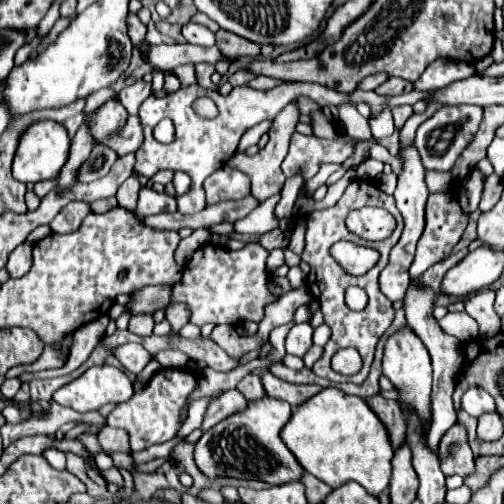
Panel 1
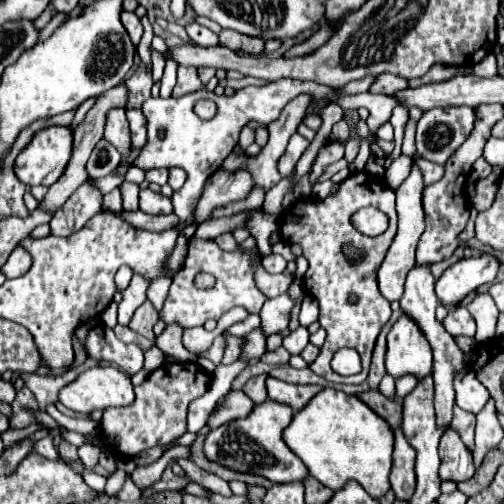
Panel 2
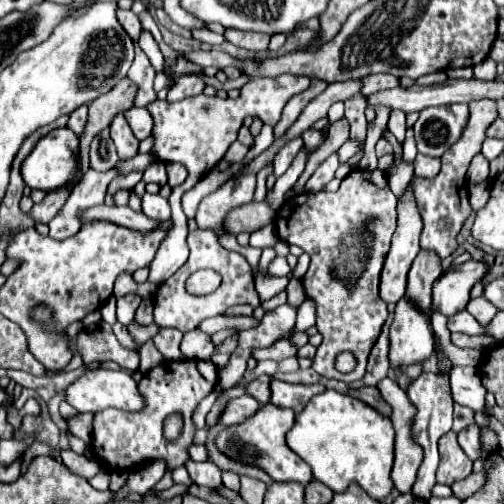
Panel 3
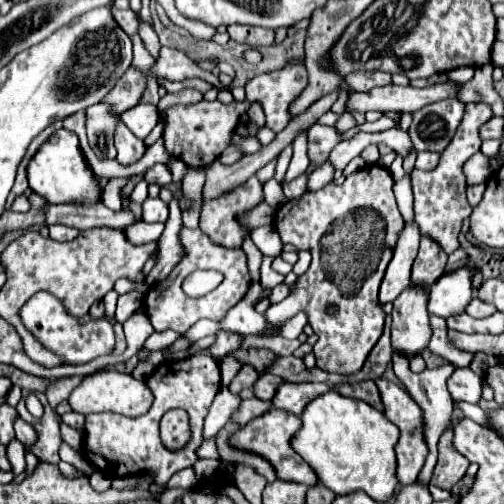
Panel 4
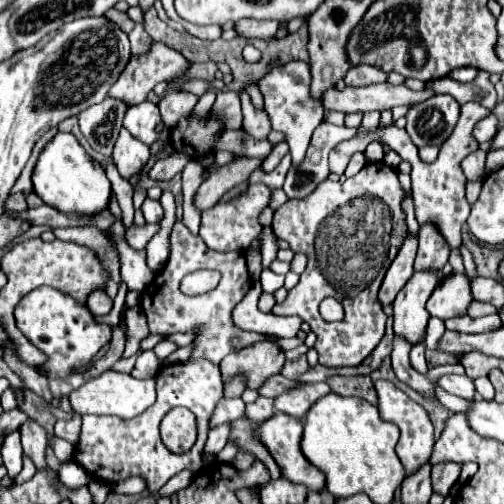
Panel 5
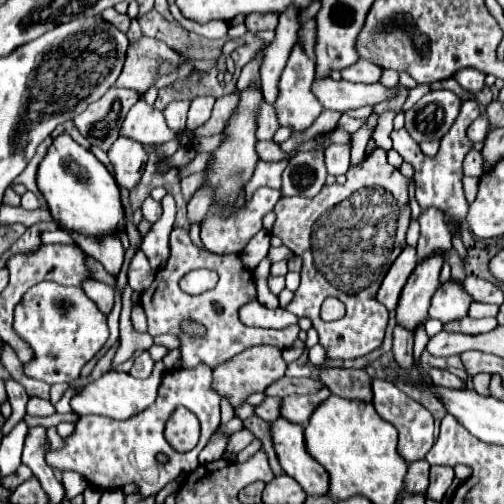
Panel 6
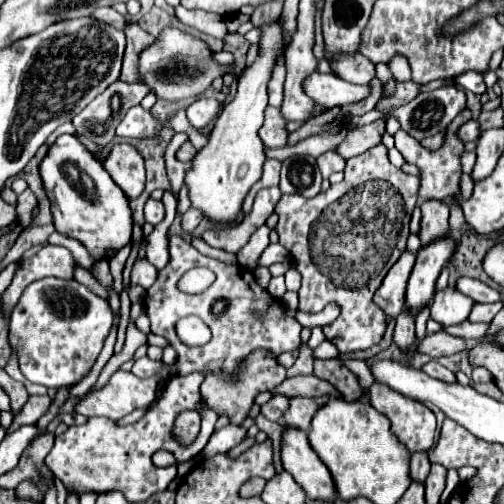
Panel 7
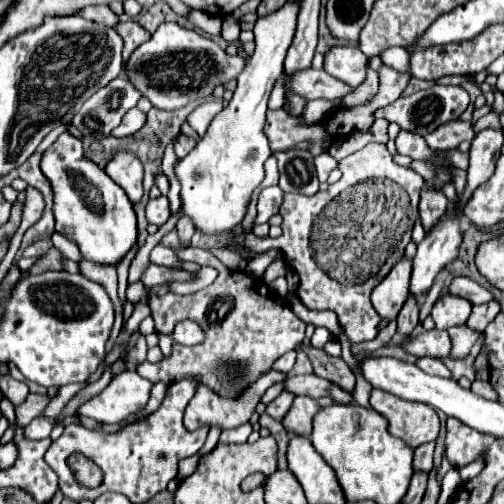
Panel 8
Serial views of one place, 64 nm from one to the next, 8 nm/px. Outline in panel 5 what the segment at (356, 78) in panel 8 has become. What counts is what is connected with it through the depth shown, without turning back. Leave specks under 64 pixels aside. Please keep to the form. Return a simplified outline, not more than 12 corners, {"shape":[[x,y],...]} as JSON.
{"shape":[[368,64],[350,68],[348,86],[368,86],[388,80],[386,72]]}

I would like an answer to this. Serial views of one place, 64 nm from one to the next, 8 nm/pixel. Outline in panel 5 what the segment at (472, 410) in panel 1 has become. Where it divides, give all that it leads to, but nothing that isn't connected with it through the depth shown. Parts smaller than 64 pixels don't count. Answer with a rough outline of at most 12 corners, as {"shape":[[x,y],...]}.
{"shape":[[466,374],[442,376],[448,394],[474,400],[474,380]]}

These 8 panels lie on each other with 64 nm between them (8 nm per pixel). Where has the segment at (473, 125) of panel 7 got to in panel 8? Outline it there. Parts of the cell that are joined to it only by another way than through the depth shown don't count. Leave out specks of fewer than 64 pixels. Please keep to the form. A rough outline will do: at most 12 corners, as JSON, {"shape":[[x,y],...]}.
{"shape":[[452,120],[424,140],[432,150],[452,150],[476,134],[470,122]]}

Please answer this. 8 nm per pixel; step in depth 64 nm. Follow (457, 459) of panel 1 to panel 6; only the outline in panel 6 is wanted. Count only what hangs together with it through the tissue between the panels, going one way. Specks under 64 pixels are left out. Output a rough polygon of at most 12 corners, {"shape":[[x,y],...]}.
{"shape":[[432,466],[428,498],[442,500],[454,480],[452,466]]}

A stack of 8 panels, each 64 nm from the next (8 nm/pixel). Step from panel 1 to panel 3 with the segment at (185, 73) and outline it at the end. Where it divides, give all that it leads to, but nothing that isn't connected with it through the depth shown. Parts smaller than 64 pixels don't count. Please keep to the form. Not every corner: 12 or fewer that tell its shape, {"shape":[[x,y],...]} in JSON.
{"shape":[[180,76],[168,92],[176,102],[196,96],[204,90],[204,82],[196,76]]}

